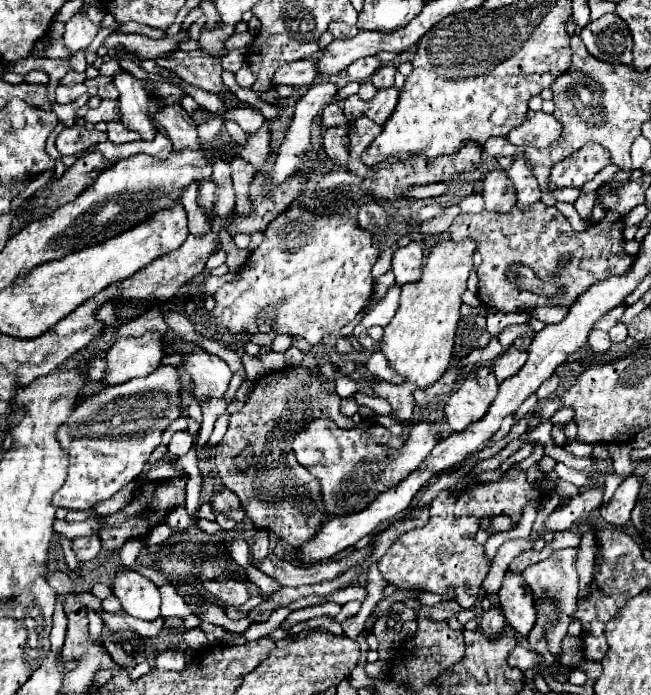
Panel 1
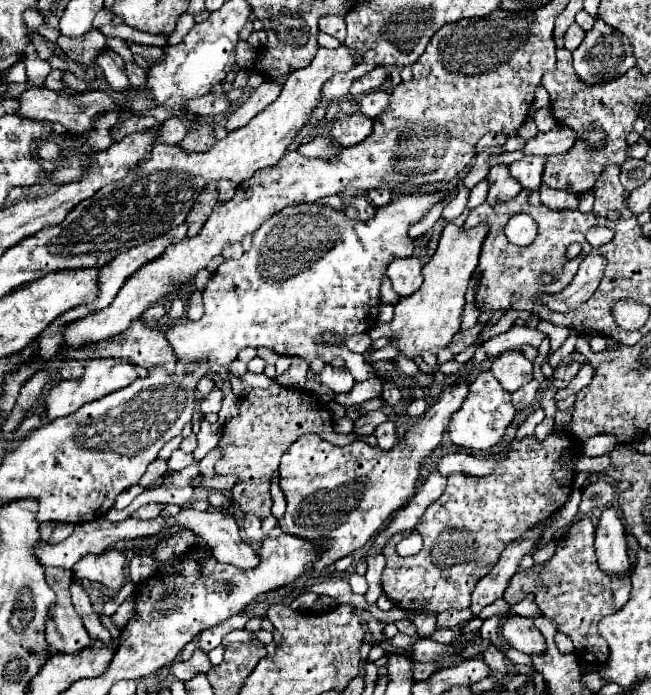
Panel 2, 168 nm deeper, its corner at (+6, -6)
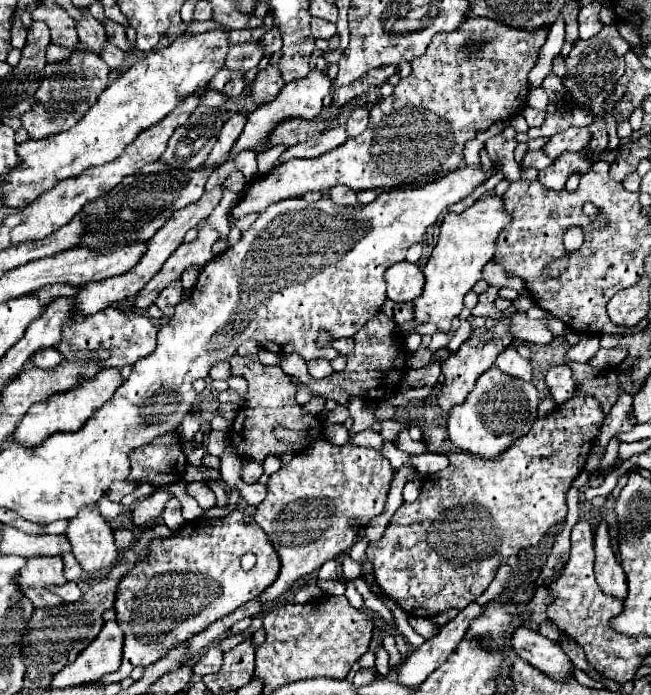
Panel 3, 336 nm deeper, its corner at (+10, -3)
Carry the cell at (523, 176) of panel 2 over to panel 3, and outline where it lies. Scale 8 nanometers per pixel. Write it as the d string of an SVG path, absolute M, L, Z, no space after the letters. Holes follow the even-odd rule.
M538 149L538 151L528 151L526 153L526 157L524 157L524 165L526 167L534 167L534 169L546 169L546 167L550 167L554 163L554 159L550 159L542 149Z

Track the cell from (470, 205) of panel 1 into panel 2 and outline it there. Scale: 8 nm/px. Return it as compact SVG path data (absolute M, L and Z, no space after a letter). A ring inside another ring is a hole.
M482 180L478 182L472 190L470 190L470 198L468 198L468 208L474 210L476 206L480 206L484 200L486 200L486 194L488 194L488 182Z

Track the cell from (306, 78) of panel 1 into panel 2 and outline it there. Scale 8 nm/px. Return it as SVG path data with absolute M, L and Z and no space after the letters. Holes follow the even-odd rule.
M262 82L262 84L252 92L252 96L250 96L236 112L230 114L226 128L228 128L228 130L236 130L236 128L246 126L258 112L262 112L268 104L274 102L274 98L278 96L280 90L282 90L282 84Z

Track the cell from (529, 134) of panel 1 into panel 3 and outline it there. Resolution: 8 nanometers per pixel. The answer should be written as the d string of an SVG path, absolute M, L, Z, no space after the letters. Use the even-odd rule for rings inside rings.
M570 127L566 131L556 133L544 145L544 153L550 155L552 159L556 159L566 151L584 151L588 147L590 139L592 139L592 133L588 131L588 127Z

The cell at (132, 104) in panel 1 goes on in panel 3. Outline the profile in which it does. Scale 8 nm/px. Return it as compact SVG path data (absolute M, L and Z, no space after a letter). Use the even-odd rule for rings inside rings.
M88 9L82 11L82 17L78 19L78 39L94 53L100 53L100 49L108 41L102 23L96 21Z

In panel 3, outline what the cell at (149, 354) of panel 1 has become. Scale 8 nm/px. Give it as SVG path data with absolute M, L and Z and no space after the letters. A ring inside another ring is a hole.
M104 369L94 379L82 381L82 385L78 385L76 389L72 389L68 393L58 393L58 395L54 395L54 399L48 399L44 403L30 407L30 411L24 415L20 427L14 431L14 441L18 445L38 447L38 445L42 445L44 439L48 439L54 433L74 433L74 431L82 429L86 419L90 419L94 415L94 411L98 407L102 407L114 395L116 387L120 387L120 385L122 385L120 371Z

